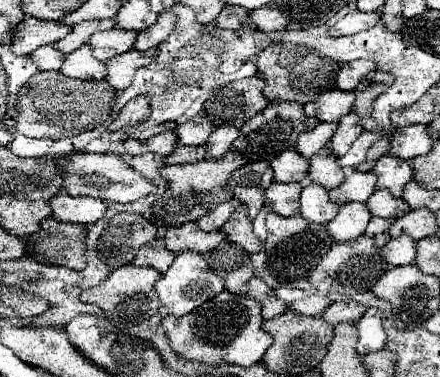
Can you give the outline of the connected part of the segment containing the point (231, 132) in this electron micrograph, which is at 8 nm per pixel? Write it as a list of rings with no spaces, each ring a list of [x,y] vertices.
[[[221,125],[215,129],[215,133],[207,141],[207,157],[209,159],[219,159],[223,157],[233,141],[239,137],[239,127],[237,125]]]

